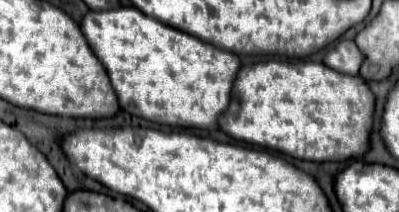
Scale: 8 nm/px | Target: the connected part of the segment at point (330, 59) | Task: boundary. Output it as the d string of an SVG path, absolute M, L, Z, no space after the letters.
M340 40L324 54L322 62L340 74L356 76L362 64L362 54L352 40Z

